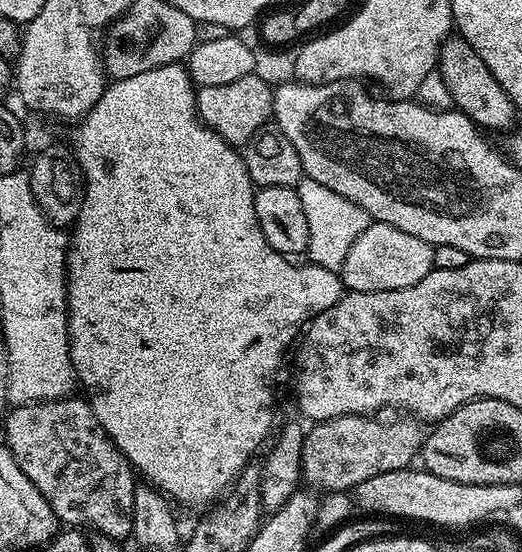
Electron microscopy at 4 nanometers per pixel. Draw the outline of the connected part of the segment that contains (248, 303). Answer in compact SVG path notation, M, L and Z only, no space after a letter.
M185 64L165 65L164 67L156 67L152 71L144 71L140 75L132 75L128 79L120 79L119 81L111 80L107 84L105 91L100 95L100 99L96 103L96 107L92 107L86 112L86 116L81 118L78 130L74 133L74 142L72 148L74 150L74 158L78 161L79 167L82 168L82 176L84 178L84 203L80 207L80 215L78 220L72 226L72 236L68 241L68 252L66 255L66 318L68 319L68 331L70 332L70 358L72 359L72 367L77 384L83 385L86 388L84 393L85 400L90 402L90 410L96 415L96 419L100 423L100 427L112 439L112 443L120 450L124 456L134 466L139 474L142 473L147 482L153 485L159 493L165 495L171 502L179 501L182 505L187 505L190 509L202 509L213 506L233 486L234 480L238 478L245 465L251 464L254 452L262 445L262 440L266 436L269 438L270 424L274 421L274 380L278 377L278 368L282 365L282 352L290 345L290 337L297 338L300 333L300 327L305 326L311 317L320 315L324 309L336 307L336 303L344 292L343 286L340 284L340 277L335 270L319 269L317 267L309 267L310 269L298 269L297 260L291 259L287 254L277 253L272 247L272 243L268 243L268 239L264 239L264 231L260 231L260 223L256 219L256 203L254 195L256 186L254 181L248 175L248 167L242 161L242 154L235 146L229 145L223 137L216 135L216 131L212 131L198 117L198 109L194 106L194 95L196 86L190 79L190 73L186 70Z

